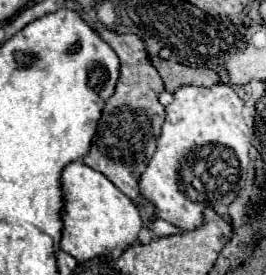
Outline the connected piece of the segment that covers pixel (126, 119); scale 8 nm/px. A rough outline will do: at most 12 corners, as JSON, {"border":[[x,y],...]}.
{"border":[[102,31],[120,79],[82,161],[124,195],[156,149],[164,83],[138,35]]}

